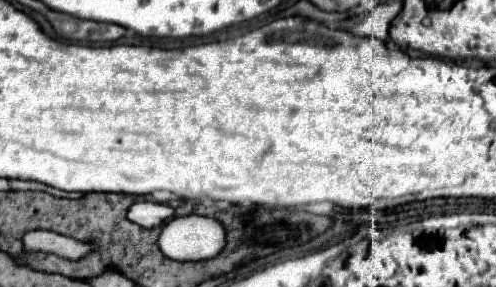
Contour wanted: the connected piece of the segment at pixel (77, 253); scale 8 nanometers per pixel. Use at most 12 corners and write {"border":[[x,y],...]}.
{"border":[[42,231],[24,233],[28,251],[56,253],[78,261],[98,247],[96,243]]}

